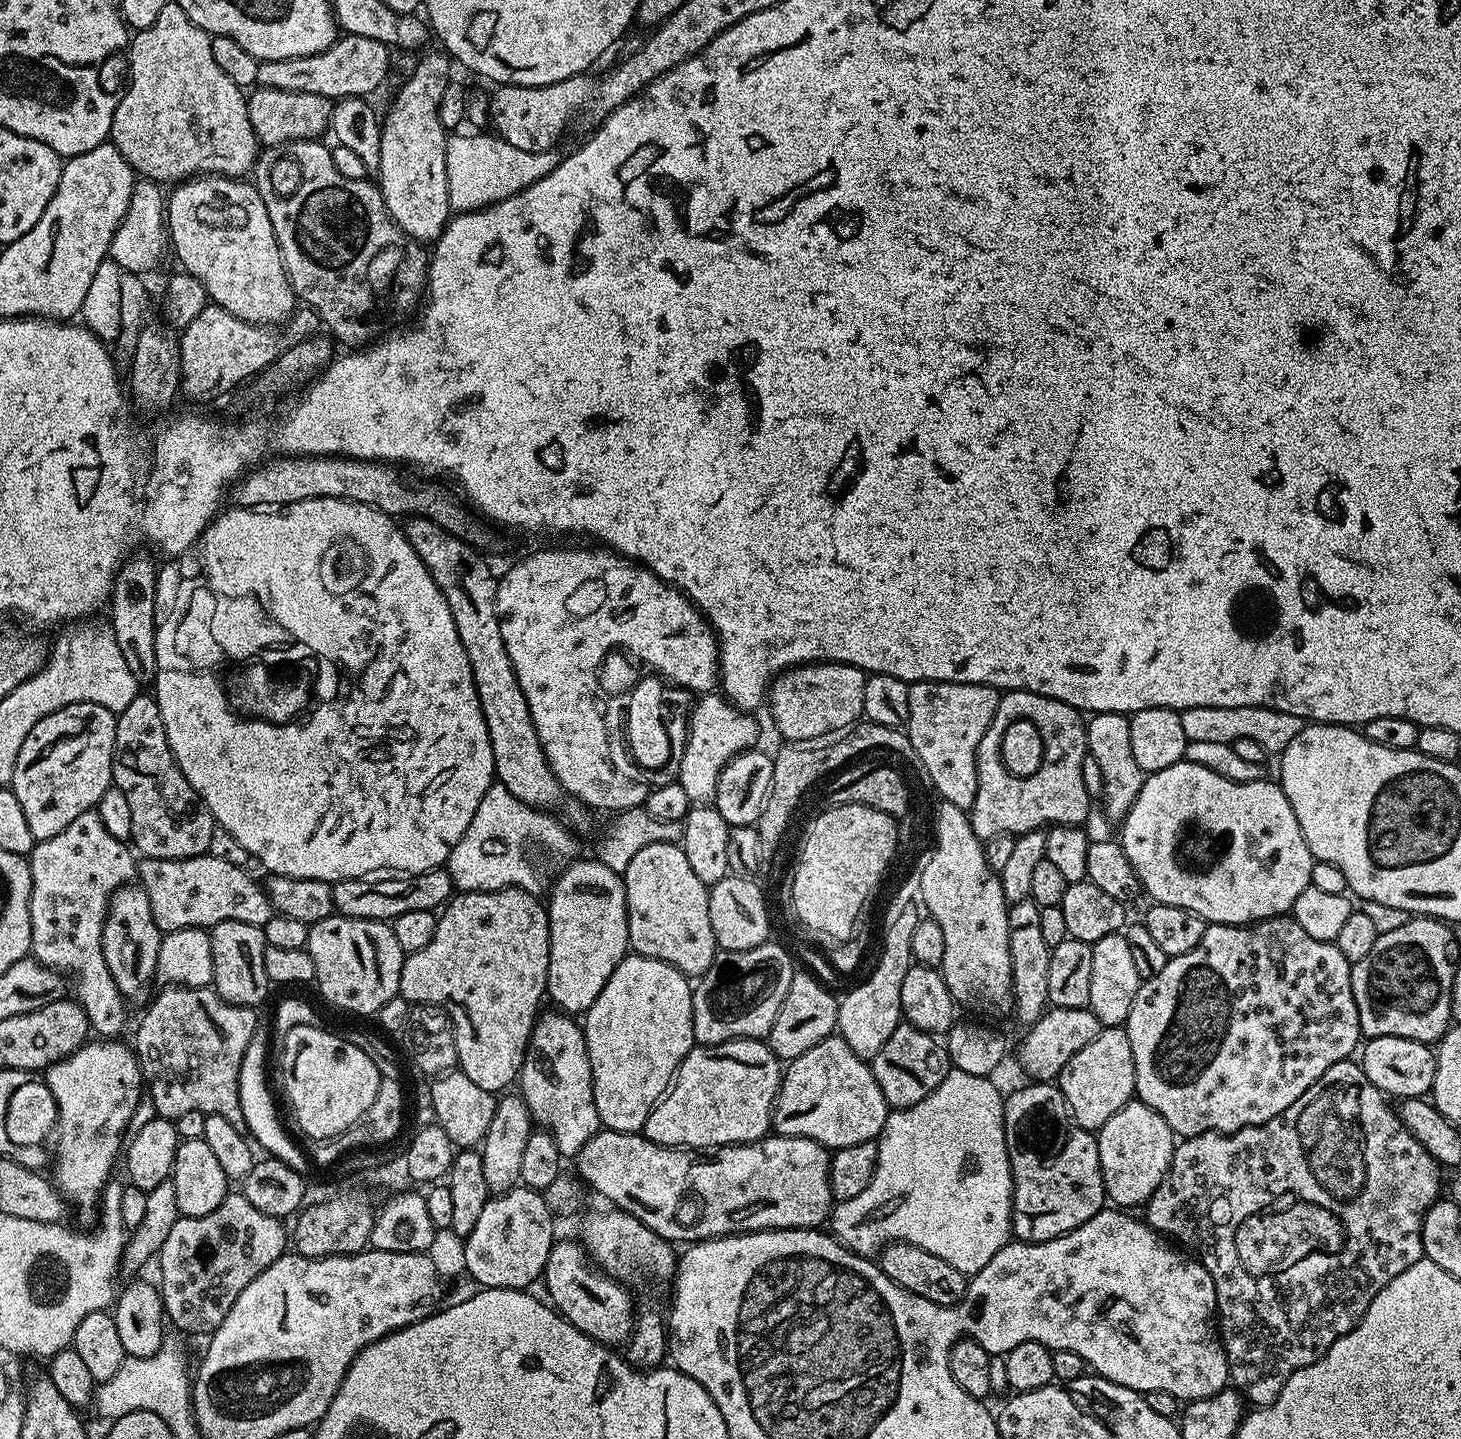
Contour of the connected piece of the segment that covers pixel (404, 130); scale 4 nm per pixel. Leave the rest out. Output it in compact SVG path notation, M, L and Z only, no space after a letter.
M443 51L427 52L409 74L408 81L397 90L388 114L383 115L378 187L390 218L406 235L421 242L435 242L450 219L444 149L446 129L439 118L439 104L454 74L453 65Z

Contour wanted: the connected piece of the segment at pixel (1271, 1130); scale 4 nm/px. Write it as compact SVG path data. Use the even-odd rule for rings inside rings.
M1349 1058L1338 1062L1334 1066L1330 1066L1326 1070L1326 1074L1322 1074L1322 1078L1318 1078L1318 1082L1314 1082L1314 1086L1310 1086L1310 1090L1306 1090L1306 1094L1302 1094L1302 1098L1298 1098L1298 1102L1294 1102L1294 1106L1290 1106L1286 1110L1282 1110L1282 1114L1270 1118L1270 1122L1227 1134L1203 1132L1201 1136L1189 1136L1181 1139L1172 1149L1172 1161L1167 1174L1164 1175L1164 1181L1148 1199L1146 1205L1148 1227L1154 1229L1157 1234L1163 1234L1168 1238L1176 1236L1177 1241L1175 1240L1175 1243L1177 1245L1185 1244L1189 1248L1185 1249L1194 1254L1195 1259L1199 1260L1200 1265L1208 1271L1210 1278L1214 1278L1218 1335L1224 1345L1224 1353L1228 1359L1228 1374L1235 1391L1239 1392L1249 1405L1263 1406L1274 1403L1282 1390L1282 1386L1286 1386L1286 1378L1290 1378L1290 1374L1294 1374L1294 1370L1302 1370L1302 1366L1310 1366L1323 1358L1326 1350L1330 1350L1330 1346L1334 1346L1334 1342L1338 1342L1338 1338L1342 1338L1359 1322L1362 1314L1366 1314L1366 1310L1378 1294L1378 1290L1385 1288L1391 1280L1398 1278L1398 1274L1402 1274L1402 1270L1414 1266L1414 1262L1418 1262L1424 1256L1422 1222L1426 1210L1431 1204L1436 1203L1441 1195L1440 1172L1442 1172L1442 1168L1441 1165L1437 1164L1436 1159L1422 1147L1418 1138L1414 1138L1414 1134L1410 1134L1410 1130L1406 1130L1406 1126L1400 1120L1399 1111L1393 1105L1391 1108L1387 1102L1389 1103L1385 1093L1379 1092L1372 1085L1370 1078L1366 1078L1363 1068L1355 1059ZM1280 1150L1302 1150L1302 1160L1304 1160L1304 1152L1306 1152L1308 1170L1314 1170L1314 1174L1326 1186L1324 1188L1326 1190L1324 1202L1318 1200L1318 1198L1314 1200L1312 1196L1304 1196L1304 1192L1300 1192L1298 1188L1280 1192L1280 1172L1282 1172L1280 1170ZM1332 1218L1334 1218L1336 1224L1334 1226L1330 1224L1330 1228L1340 1230L1340 1234L1336 1234L1334 1238L1326 1238L1326 1242L1324 1242L1326 1250L1306 1252L1312 1246L1312 1242L1308 1244L1308 1242L1302 1242L1302 1240L1316 1240L1314 1236L1318 1232L1320 1222L1324 1222L1324 1228L1328 1228L1328 1222L1332 1222ZM1282 1244L1288 1246L1288 1248L1274 1252L1274 1248L1278 1248ZM1280 1256L1282 1256L1282 1260L1288 1258L1290 1264L1282 1266L1282 1268L1278 1266L1278 1262L1274 1264L1274 1260L1280 1260Z

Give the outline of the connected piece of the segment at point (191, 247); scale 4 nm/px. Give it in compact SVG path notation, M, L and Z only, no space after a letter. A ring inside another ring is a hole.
M205 174L177 183L166 196L167 239L171 251L176 251L180 259L179 267L202 282L211 303L252 324L280 326L296 311L298 301L288 281L274 226L270 226L270 214L266 214L266 202L262 202L262 194L255 183L246 181Z

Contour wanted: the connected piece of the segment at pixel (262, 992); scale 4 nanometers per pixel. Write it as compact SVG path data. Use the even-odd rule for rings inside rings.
M218 922L210 930L210 950L213 951L213 978L211 987L226 1002L256 1008L268 996L270 981L266 974L266 962L264 961L264 930L258 926L250 926L250 922Z

